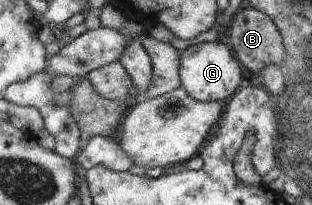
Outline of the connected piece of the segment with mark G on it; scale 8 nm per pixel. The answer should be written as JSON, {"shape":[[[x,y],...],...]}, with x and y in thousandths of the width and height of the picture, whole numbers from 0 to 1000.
{"shape":[[[718,190],[644,205],[574,249],[574,424],[635,498],[712,498],[753,449],[772,395],[772,332]]]}

